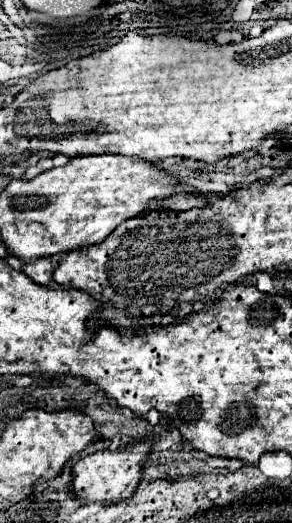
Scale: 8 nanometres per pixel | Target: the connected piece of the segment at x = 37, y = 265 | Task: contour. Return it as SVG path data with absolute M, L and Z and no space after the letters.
M36 259L32 263L26 263L22 265L22 271L38 285L48 285L48 281L52 279L52 273L54 273L54 267L52 267L52 261L50 259Z

